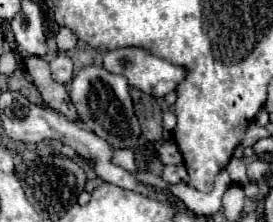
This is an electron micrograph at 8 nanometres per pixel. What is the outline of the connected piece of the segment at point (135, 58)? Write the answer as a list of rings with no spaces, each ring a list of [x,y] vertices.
[[[118,48],[106,52],[104,68],[112,74],[126,76],[128,86],[152,96],[166,96],[186,76],[184,68],[152,56],[144,48]]]

